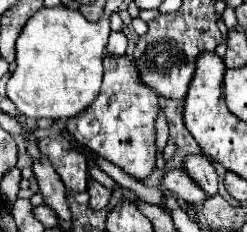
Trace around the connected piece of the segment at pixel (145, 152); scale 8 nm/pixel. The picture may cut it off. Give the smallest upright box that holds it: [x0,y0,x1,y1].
[66,55,160,181]

